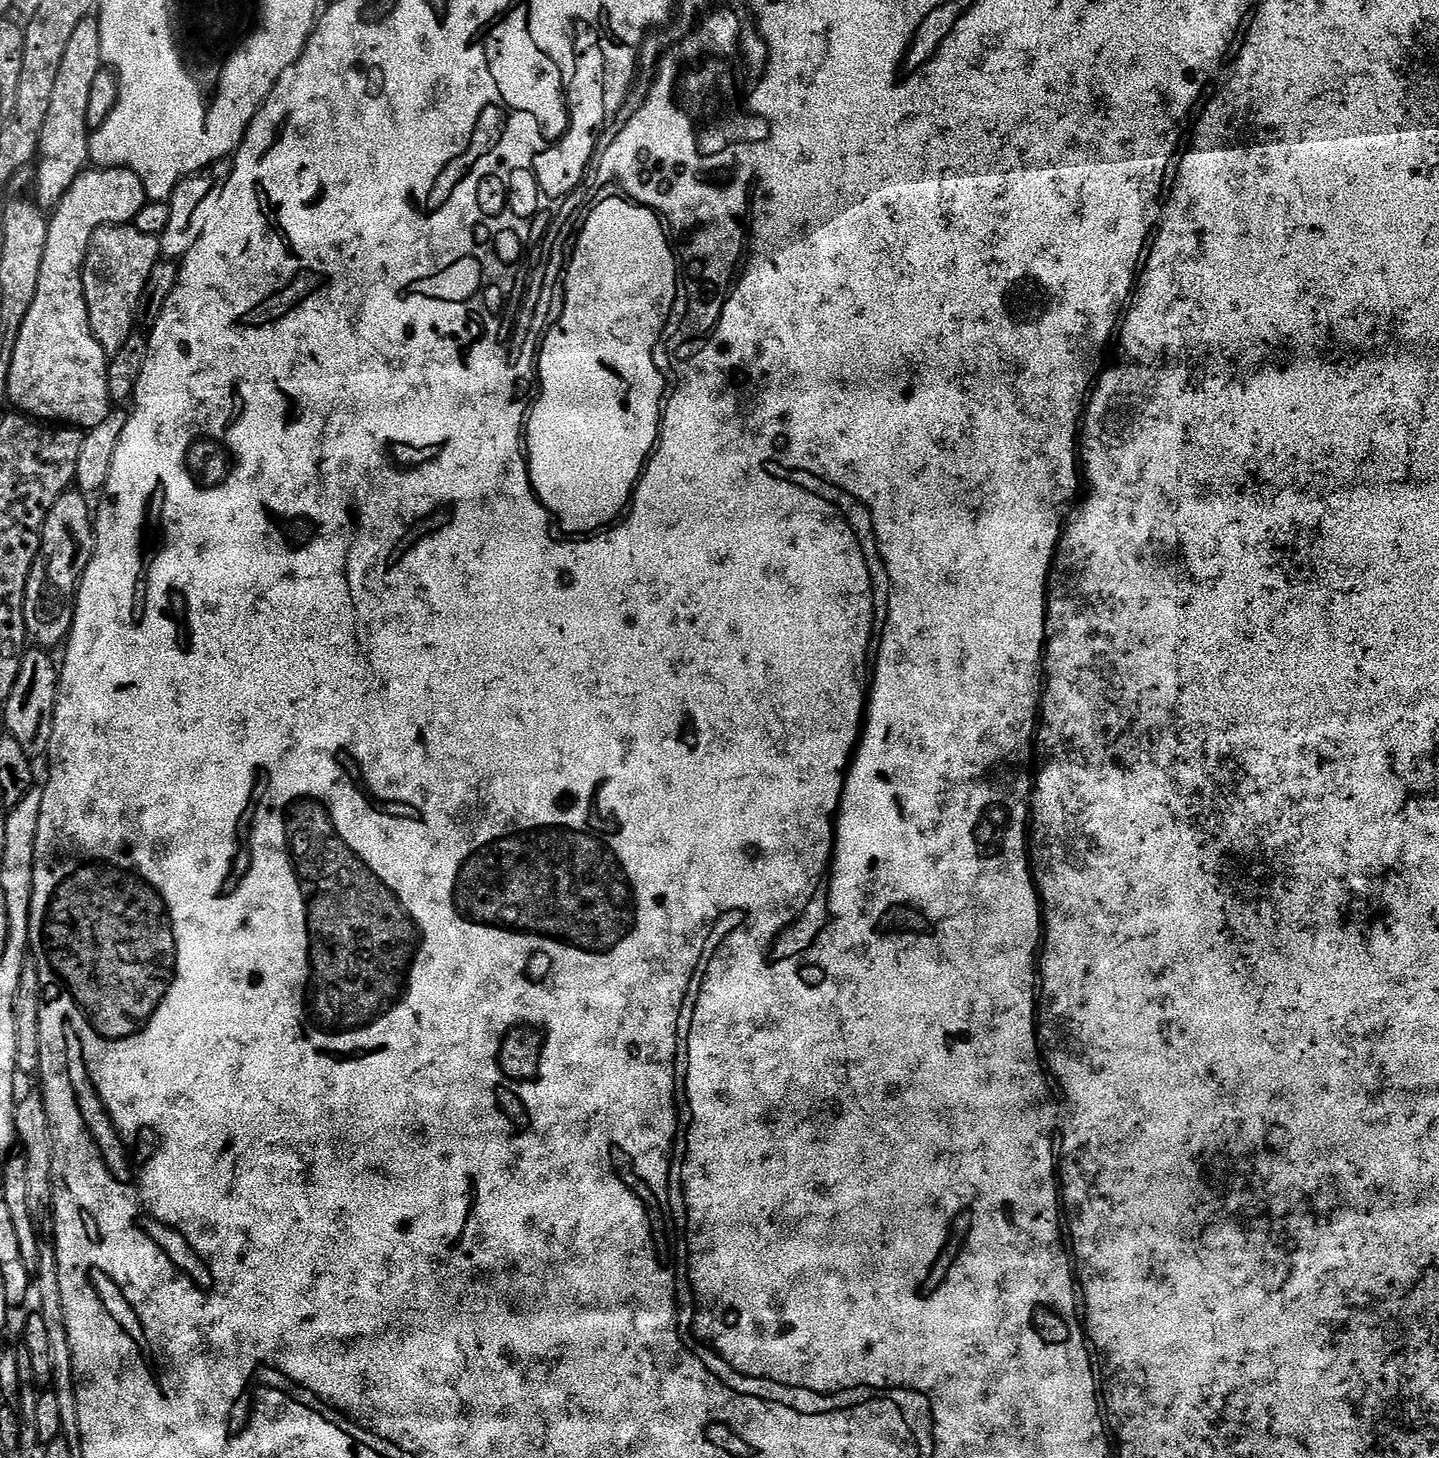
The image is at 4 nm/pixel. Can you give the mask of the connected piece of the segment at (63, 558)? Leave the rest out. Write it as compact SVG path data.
M65 490L49 510L40 532L40 554L28 575L24 617L28 640L45 650L67 641L76 613L76 590L96 548L94 508L88 505L88 500L89 497L79 490Z

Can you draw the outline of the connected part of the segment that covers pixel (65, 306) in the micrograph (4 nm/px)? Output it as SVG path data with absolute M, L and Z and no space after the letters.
M96 168L95 170L81 172L78 179L70 186L70 190L66 190L62 202L57 204L51 213L48 221L46 254L42 254L42 271L38 273L38 294L34 294L34 303L30 305L30 314L26 314L26 322L22 322L22 330L18 334L18 346L14 346L14 358L10 362L8 399L13 405L16 403L20 407L17 409L21 413L27 414L29 417L41 422L55 422L60 426L71 426L81 430L87 430L98 426L98 422L106 422L109 412L113 411L114 403L108 393L107 384L107 370L110 358L104 353L102 346L98 346L98 338L94 338L92 327L90 326L88 307L86 306L86 298L84 297L84 263L86 262L86 254L88 253L90 238L94 234L94 230L98 230L104 224L132 224L136 219L138 210L142 210L142 206L145 203L144 187L138 178L138 174L134 174L128 168Z

